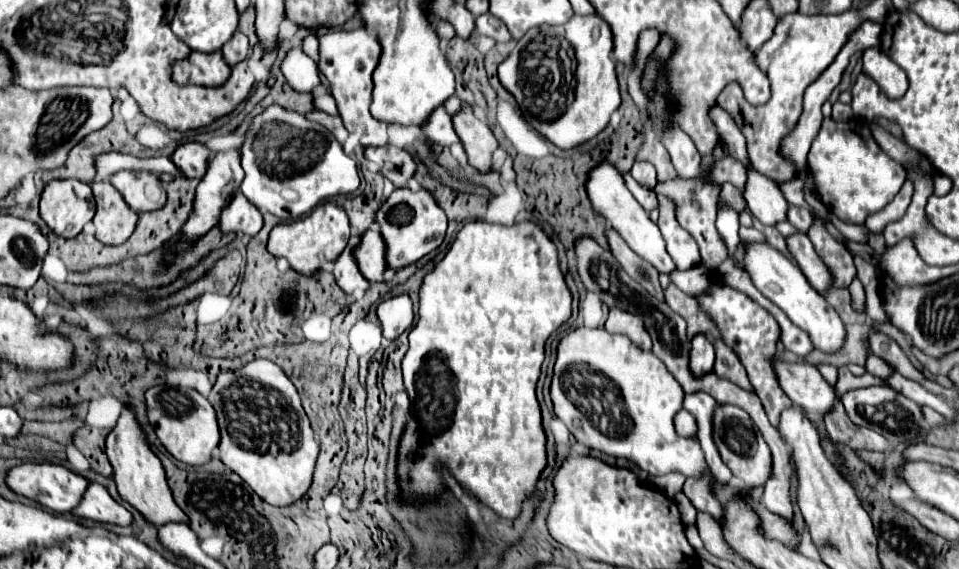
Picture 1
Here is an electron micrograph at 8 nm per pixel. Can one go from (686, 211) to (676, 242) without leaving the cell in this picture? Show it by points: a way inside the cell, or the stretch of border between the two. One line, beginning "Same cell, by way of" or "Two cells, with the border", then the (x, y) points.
Two cells, with the border (658, 196), (668, 197), (676, 204), (677, 221), (693, 239), (696, 239), (700, 249), (700, 263)

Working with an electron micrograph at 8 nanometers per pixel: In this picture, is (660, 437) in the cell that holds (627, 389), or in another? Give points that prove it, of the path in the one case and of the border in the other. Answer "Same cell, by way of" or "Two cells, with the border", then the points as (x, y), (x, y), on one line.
Same cell, by way of (639, 418)

